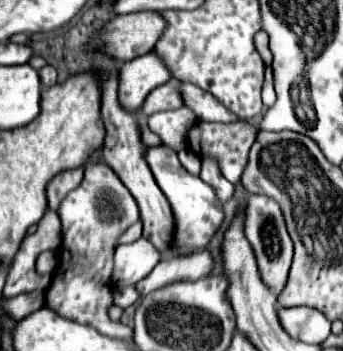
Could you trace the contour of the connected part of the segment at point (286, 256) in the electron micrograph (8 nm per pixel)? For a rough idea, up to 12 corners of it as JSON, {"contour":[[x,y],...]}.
{"contour":[[249,195],[245,237],[263,283],[281,293],[293,259],[283,211]]}

